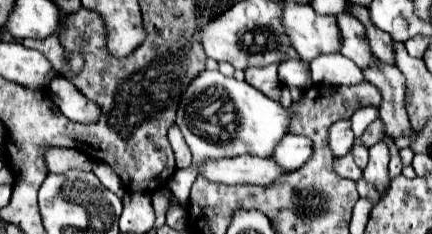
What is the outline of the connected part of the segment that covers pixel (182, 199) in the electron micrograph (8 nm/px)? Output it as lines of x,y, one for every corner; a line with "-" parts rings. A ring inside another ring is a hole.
189,169
189,171
175,171
175,175
167,181
167,187
171,189
171,193
177,197
177,201
183,207
187,207
187,203
189,203
191,183
195,181
195,175
197,173
193,173
193,169

